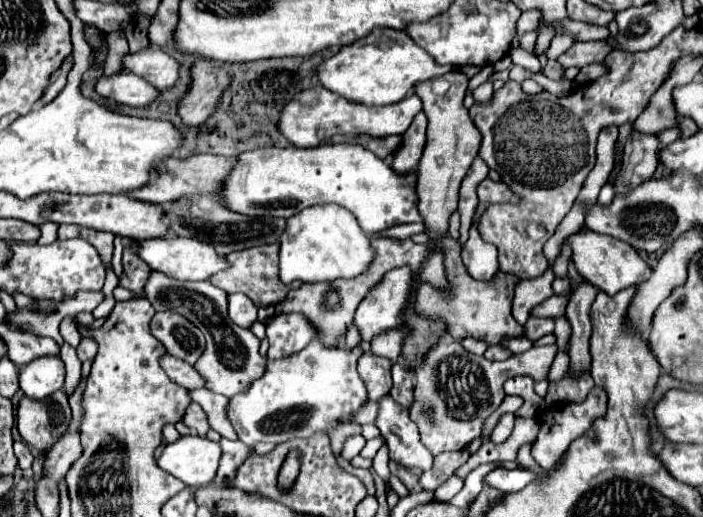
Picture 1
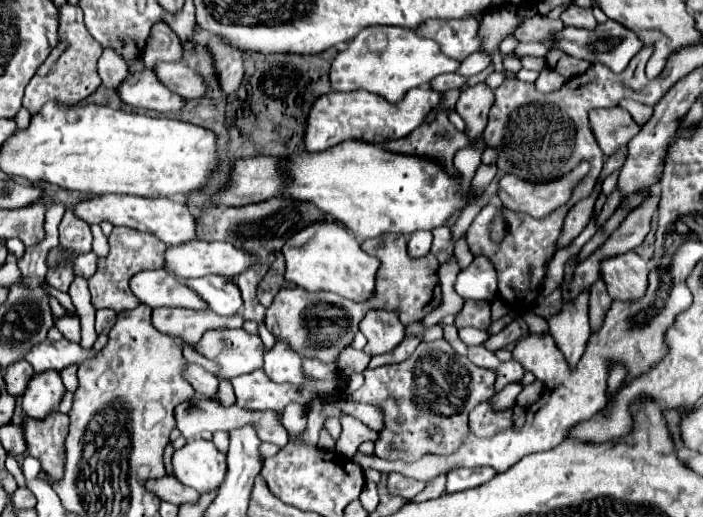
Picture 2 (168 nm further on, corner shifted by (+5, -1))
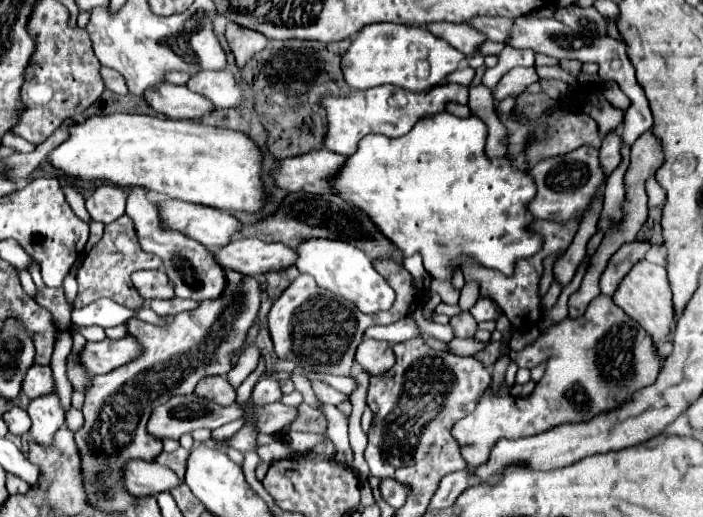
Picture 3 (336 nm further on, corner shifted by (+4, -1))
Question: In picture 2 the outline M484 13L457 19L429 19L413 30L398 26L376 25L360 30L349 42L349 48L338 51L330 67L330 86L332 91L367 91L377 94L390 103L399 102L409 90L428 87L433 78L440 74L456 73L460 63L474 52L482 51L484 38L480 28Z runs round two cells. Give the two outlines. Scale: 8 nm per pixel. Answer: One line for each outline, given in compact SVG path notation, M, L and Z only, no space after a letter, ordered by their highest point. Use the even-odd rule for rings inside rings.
M484 13L457 19L429 19L415 29L419 38L428 38L439 45L448 58L464 62L474 52L482 51L484 38L480 28Z
M376 25L360 30L349 48L338 51L330 67L332 91L367 91L390 103L399 102L409 90L428 87L440 74L456 73L460 63L441 52L428 38L419 38L413 30L398 26Z

